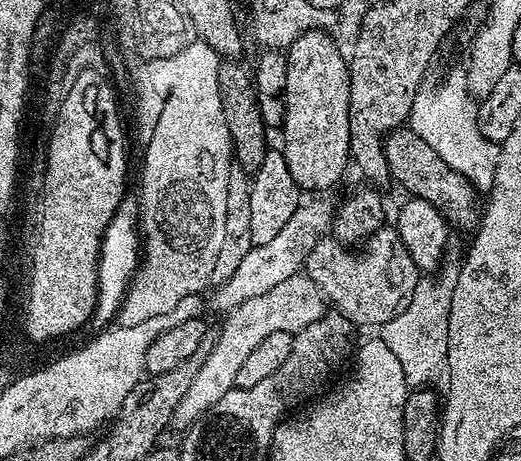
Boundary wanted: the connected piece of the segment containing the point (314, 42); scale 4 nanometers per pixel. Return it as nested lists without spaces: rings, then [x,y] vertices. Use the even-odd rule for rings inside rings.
[[[311,28],[303,34],[299,35],[293,43],[287,48],[285,53],[285,62],[287,63],[287,91],[285,92],[285,123],[283,126],[283,134],[285,133],[285,145],[283,144],[283,152],[285,162],[287,163],[287,171],[291,171],[291,177],[295,179],[295,183],[300,185],[302,190],[309,189],[329,189],[341,176],[345,173],[345,168],[350,168],[351,158],[349,156],[349,100],[351,99],[351,83],[349,82],[349,61],[341,54],[339,46],[333,42],[334,34],[332,32]]]

